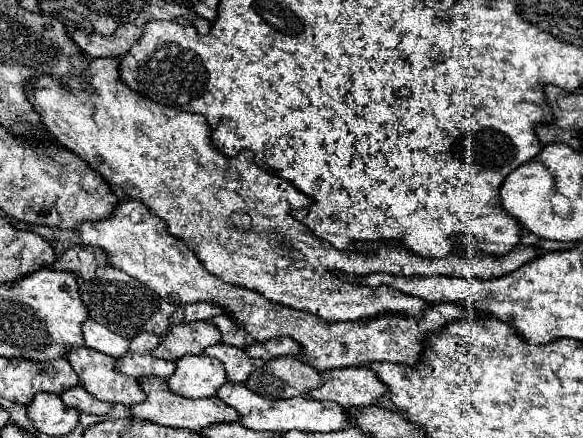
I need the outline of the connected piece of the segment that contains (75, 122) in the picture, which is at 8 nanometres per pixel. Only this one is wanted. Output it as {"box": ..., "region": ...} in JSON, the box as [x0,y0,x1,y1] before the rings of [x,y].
{"box":[27,57,539,321],"region":[[[81,57],[83,73],[87,75],[87,85],[79,81],[75,73],[69,75],[67,83],[59,77],[47,75],[37,77],[27,87],[27,97],[33,109],[39,113],[47,131],[63,147],[69,147],[81,159],[89,163],[93,171],[97,171],[107,183],[121,185],[121,189],[131,197],[145,203],[151,213],[167,223],[167,231],[173,237],[187,243],[187,247],[197,255],[201,265],[209,267],[209,273],[215,277],[261,293],[267,301],[281,303],[293,309],[301,309],[313,315],[319,315],[325,321],[357,321],[357,319],[373,319],[385,313],[407,313],[421,315],[421,311],[429,305],[413,295],[405,295],[391,287],[363,287],[357,283],[343,283],[335,271],[351,273],[351,275],[371,275],[371,273],[389,273],[389,275],[451,275],[451,277],[477,277],[477,279],[493,279],[507,275],[507,271],[515,271],[529,259],[539,255],[535,247],[515,247],[505,257],[493,255],[469,255],[469,253],[451,253],[445,259],[423,259],[415,253],[409,253],[403,247],[387,247],[375,245],[375,253],[361,251],[341,251],[333,247],[329,241],[319,239],[313,231],[309,231],[303,223],[299,223],[291,211],[309,207],[311,199],[307,199],[301,191],[297,191],[289,181],[275,177],[253,163],[249,151],[243,151],[237,157],[227,157],[211,145],[211,127],[203,115],[187,113],[181,109],[173,109],[167,105],[157,105],[143,95],[137,95],[129,89],[119,77],[121,57]]]}

